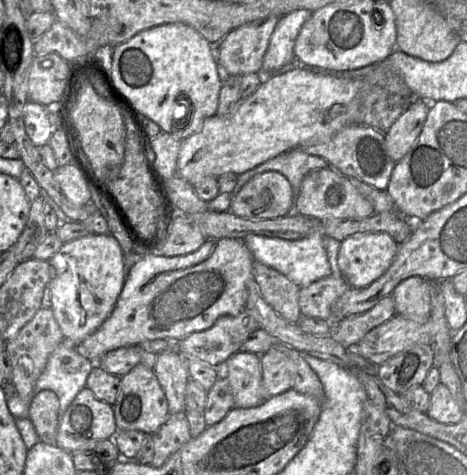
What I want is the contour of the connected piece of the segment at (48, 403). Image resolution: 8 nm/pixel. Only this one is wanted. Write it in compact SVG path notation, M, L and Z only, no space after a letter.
M51 390L35 393L29 405L29 419L33 423L39 440L55 445L61 412L57 395Z

